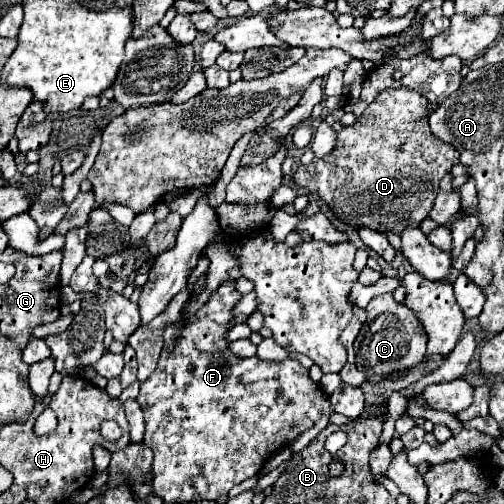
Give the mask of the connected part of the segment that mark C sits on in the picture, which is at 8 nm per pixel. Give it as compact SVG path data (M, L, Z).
M386 293L374 297L368 303L366 311L368 319L354 341L354 351L356 351L356 367L368 373L370 383L378 383L396 371L410 369L420 361L424 361L428 335L424 331L422 321L410 307L406 307L404 303L396 303L394 297Z

